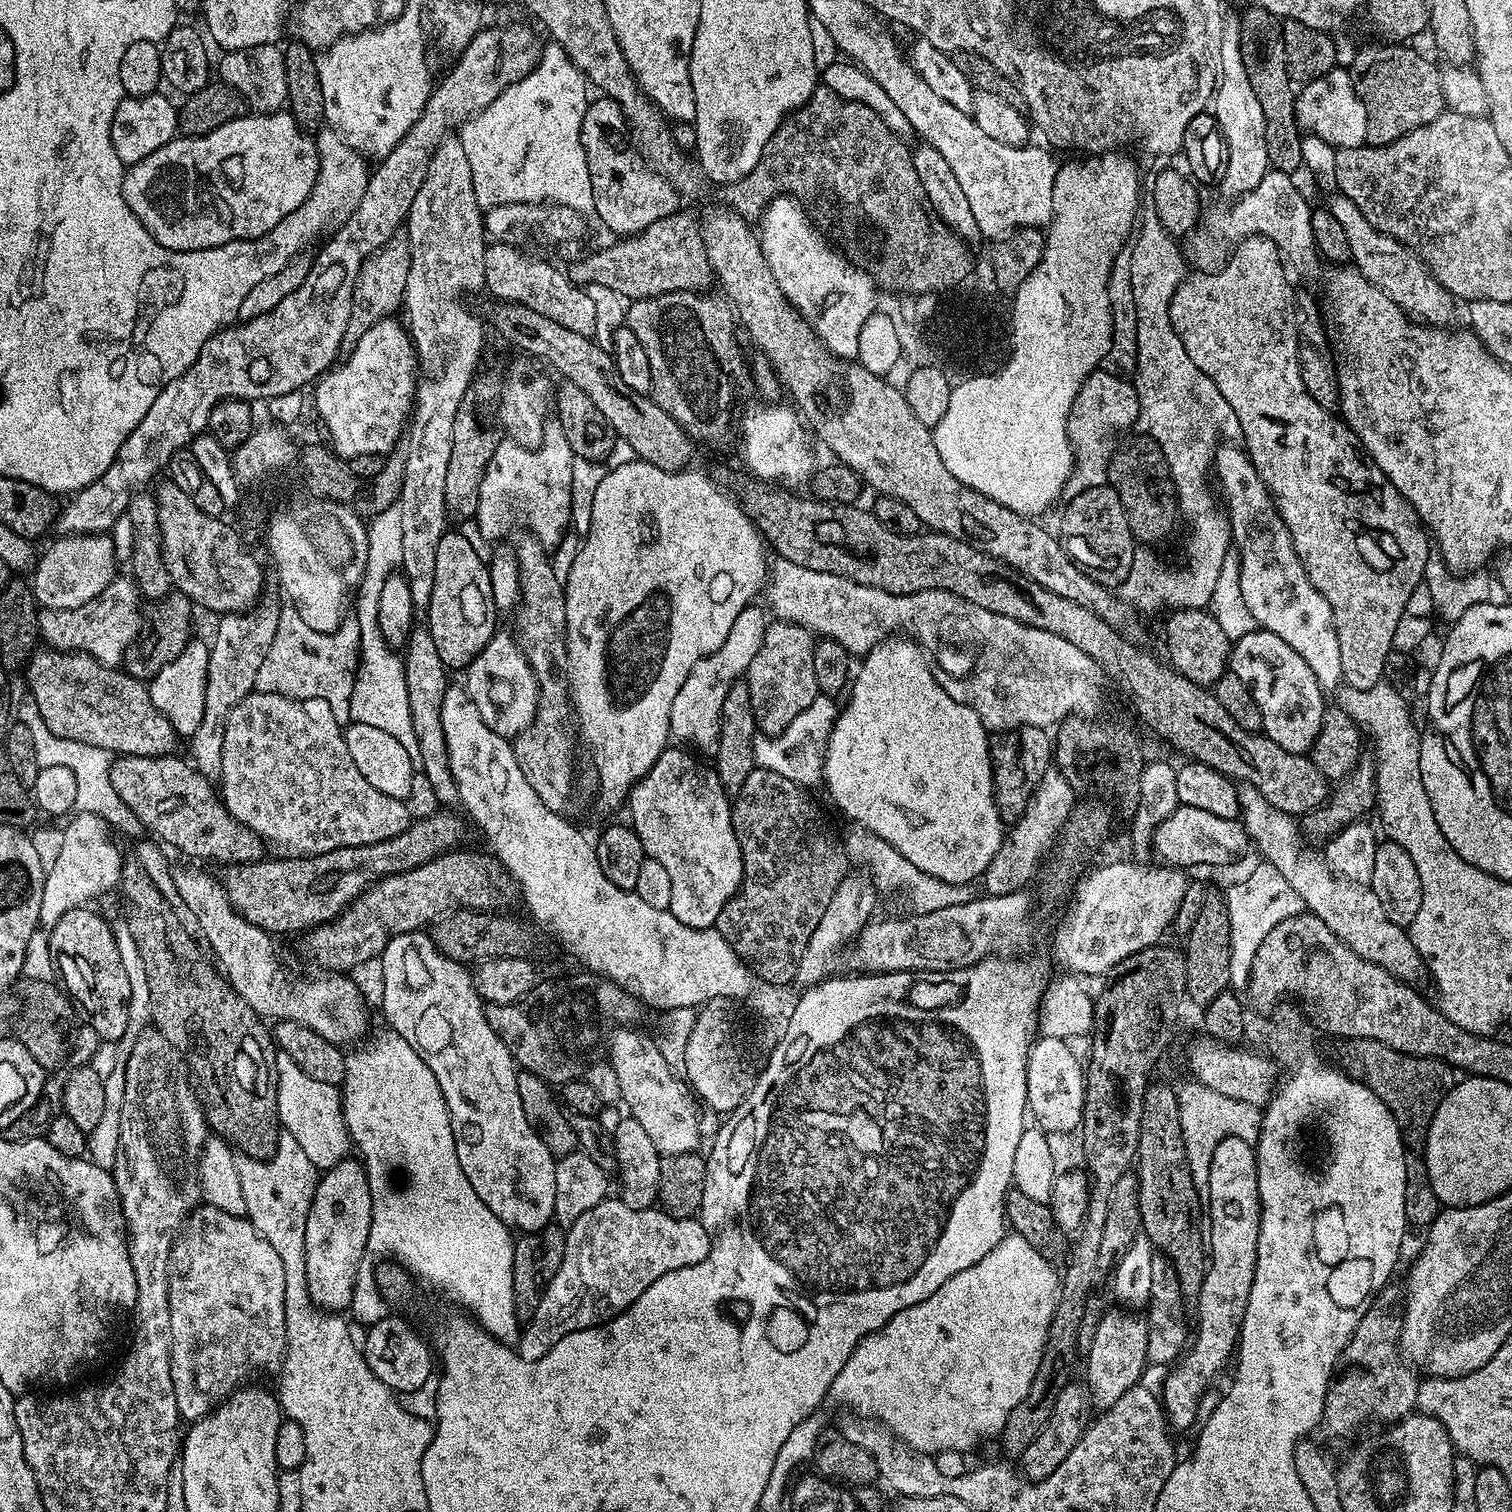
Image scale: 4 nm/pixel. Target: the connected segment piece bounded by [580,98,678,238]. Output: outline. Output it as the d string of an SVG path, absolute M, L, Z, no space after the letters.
M607 98L593 99L589 103L586 114L582 118L582 146L586 154L586 162L590 166L590 186L594 190L594 213L612 232L617 232L620 238L631 237L639 234L651 223L660 218L666 218L672 212L677 211L678 193L672 187L667 178L660 175L655 168L649 166L644 157L640 155L631 135L628 120L624 117L624 111L618 106L618 102Z

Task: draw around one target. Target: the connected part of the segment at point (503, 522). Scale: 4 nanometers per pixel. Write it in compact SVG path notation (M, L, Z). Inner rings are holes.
M554 424L543 429L543 439L536 448L526 449L509 438L499 439L479 488L478 510L474 517L479 534L486 540L500 537L524 510L531 535L548 553L556 550L571 525L574 458L566 436Z

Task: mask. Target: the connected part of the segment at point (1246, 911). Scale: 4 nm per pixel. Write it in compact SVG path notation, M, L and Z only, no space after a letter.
M1260 862L1245 880L1230 885L1224 900L1230 918L1231 987L1240 990L1248 983L1251 963L1266 934L1280 922L1303 913L1305 907L1302 898L1294 891L1294 886L1290 886L1290 882L1278 874L1276 867L1267 862Z

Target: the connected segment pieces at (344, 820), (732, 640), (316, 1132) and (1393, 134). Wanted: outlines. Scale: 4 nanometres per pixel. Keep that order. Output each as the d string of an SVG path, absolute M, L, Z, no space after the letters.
M255 690L242 698L230 710L230 718L226 718L218 788L228 813L256 833L261 841L277 844L281 857L317 856L335 848L386 842L402 834L410 823L409 805L405 801L382 794L382 790L362 778L358 766L354 766L354 758L350 758L350 750L346 750L344 728L334 718L334 710L330 710L326 698L296 700L292 696Z
M751 604L743 608L742 613L734 618L731 633L727 635L726 642L720 650L714 654L703 656L694 664L694 669L678 690L674 698L670 712L670 734L704 750L715 749L720 729L721 710L723 699L729 693L730 686L739 681L746 673L754 655L758 654L759 647L765 637L765 630L768 625L768 616L765 609L758 604Z
M285 1052L273 1061L276 1082L276 1105L281 1127L297 1139L298 1146L306 1153L318 1170L328 1171L346 1158L344 1151L350 1146L348 1127L345 1126L343 1099L339 1087L310 1078Z
M1379 42L1369 48L1360 48L1352 56L1352 65L1347 65L1350 82L1362 102L1366 106L1366 141L1373 148L1381 148L1438 118L1446 111L1441 69L1436 69L1426 57L1400 42Z

